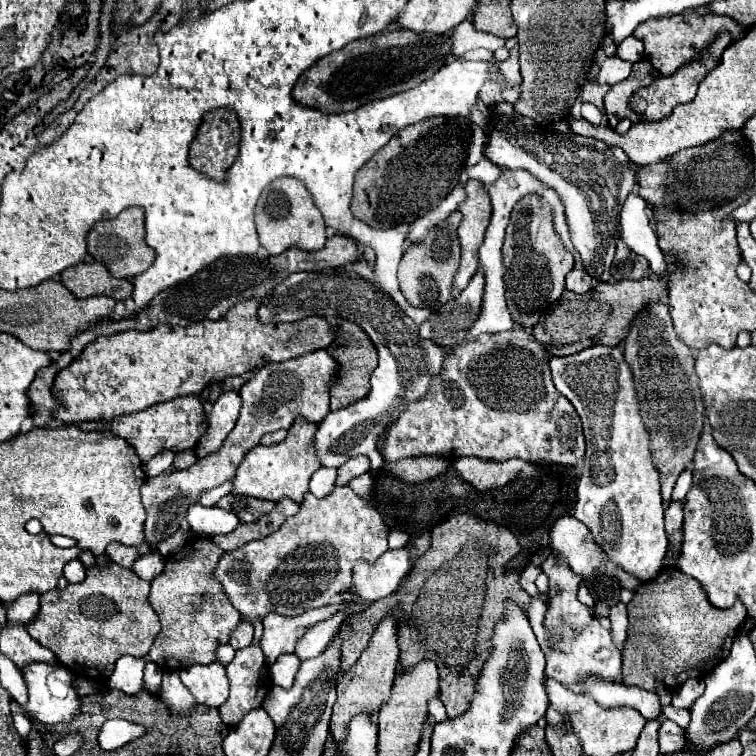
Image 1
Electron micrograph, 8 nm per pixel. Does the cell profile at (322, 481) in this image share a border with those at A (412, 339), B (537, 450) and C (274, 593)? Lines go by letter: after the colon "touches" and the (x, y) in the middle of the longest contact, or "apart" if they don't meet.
A: touches (330, 466)
B: apart
C: touches (324, 496)

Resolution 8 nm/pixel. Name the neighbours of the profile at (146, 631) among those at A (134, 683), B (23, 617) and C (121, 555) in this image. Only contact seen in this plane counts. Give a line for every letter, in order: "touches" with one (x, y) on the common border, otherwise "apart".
A: touches (115, 663)
B: touches (36, 612)
C: touches (122, 566)

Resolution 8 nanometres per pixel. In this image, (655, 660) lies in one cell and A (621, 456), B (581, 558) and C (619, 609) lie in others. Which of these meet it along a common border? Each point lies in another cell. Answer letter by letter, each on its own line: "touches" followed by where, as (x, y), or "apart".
A: touches (653, 577)
B: apart
C: touches (627, 627)

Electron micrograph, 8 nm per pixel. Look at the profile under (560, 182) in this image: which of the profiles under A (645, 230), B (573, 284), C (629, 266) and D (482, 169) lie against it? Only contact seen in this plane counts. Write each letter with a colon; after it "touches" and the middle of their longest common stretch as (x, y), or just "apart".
A: touches (621, 207)
B: touches (587, 271)
C: touches (613, 259)
D: touches (492, 162)

